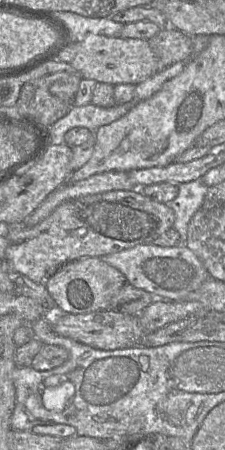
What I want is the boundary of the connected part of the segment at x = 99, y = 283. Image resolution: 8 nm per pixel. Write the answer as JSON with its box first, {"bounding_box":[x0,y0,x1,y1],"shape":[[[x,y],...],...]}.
{"bounding_box":[45,257,128,314],"shape":[[[86,257],[61,266],[45,283],[58,310],[66,314],[89,314],[110,309],[111,299],[126,285],[128,280],[116,268],[100,257]]]}

